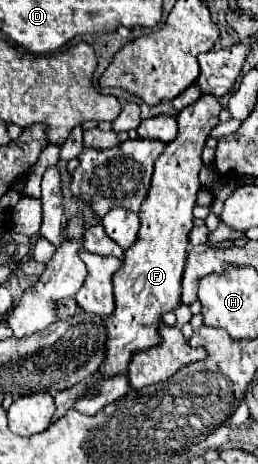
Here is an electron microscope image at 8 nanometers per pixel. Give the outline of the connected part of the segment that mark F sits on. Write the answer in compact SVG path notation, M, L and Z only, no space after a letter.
M201 96L191 106L183 108L177 114L177 138L165 146L155 162L151 188L139 210L141 228L137 242L123 254L123 266L113 274L115 310L105 318L107 352L99 368L103 378L127 374L127 366L135 352L143 352L161 342L161 316L181 306L181 278L187 260L189 232L193 228L193 206L197 190L201 188L201 150L211 128L219 124L219 112L221 104L213 96Z

